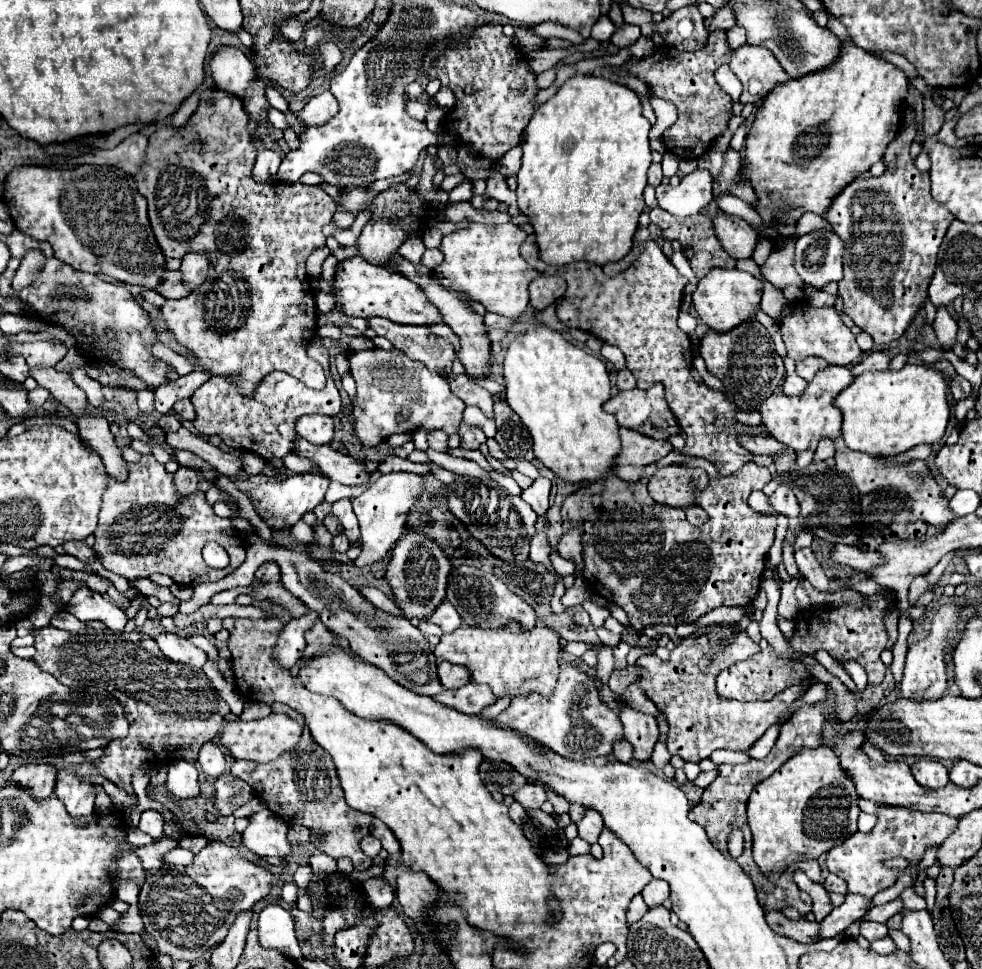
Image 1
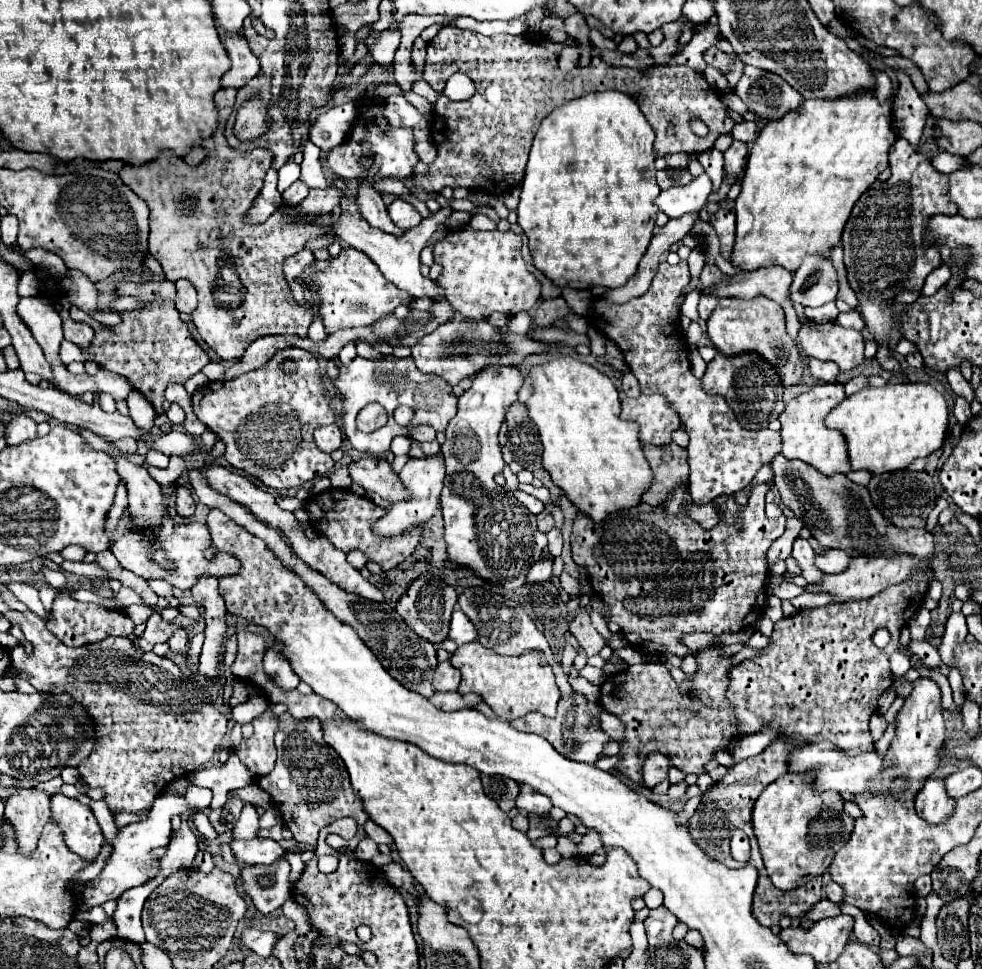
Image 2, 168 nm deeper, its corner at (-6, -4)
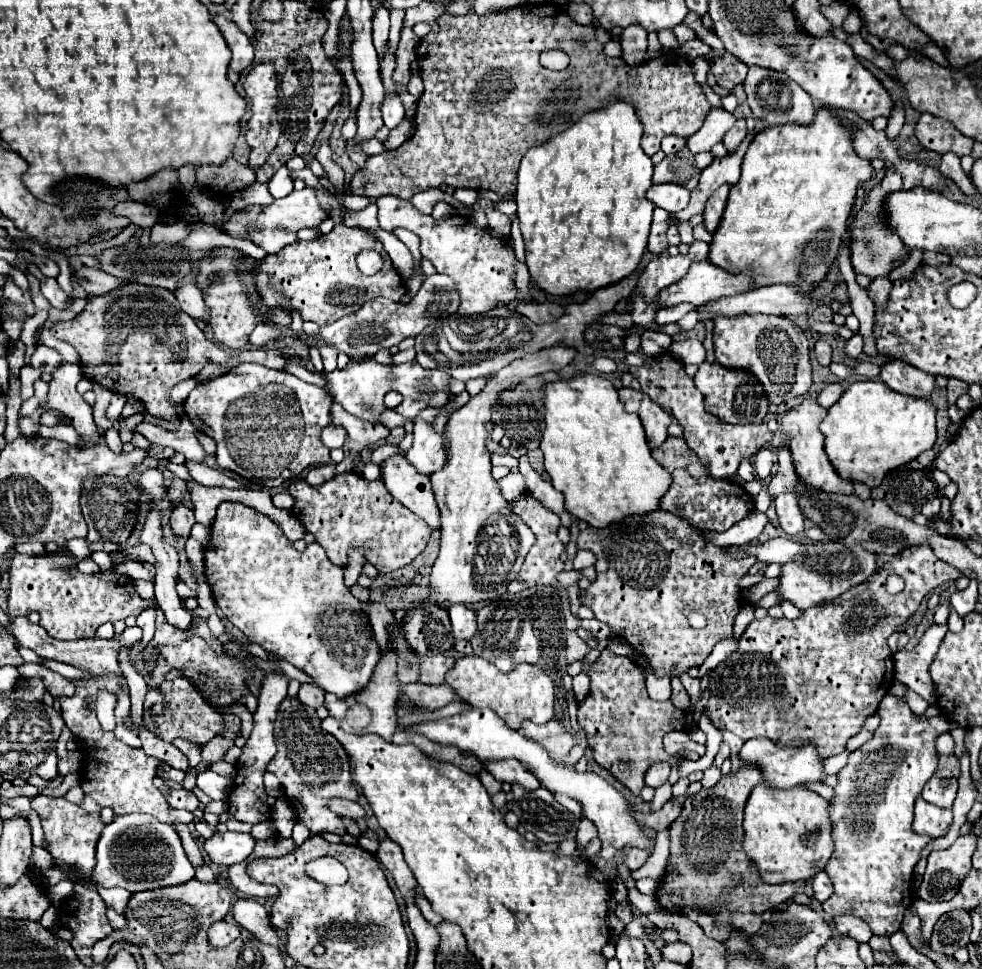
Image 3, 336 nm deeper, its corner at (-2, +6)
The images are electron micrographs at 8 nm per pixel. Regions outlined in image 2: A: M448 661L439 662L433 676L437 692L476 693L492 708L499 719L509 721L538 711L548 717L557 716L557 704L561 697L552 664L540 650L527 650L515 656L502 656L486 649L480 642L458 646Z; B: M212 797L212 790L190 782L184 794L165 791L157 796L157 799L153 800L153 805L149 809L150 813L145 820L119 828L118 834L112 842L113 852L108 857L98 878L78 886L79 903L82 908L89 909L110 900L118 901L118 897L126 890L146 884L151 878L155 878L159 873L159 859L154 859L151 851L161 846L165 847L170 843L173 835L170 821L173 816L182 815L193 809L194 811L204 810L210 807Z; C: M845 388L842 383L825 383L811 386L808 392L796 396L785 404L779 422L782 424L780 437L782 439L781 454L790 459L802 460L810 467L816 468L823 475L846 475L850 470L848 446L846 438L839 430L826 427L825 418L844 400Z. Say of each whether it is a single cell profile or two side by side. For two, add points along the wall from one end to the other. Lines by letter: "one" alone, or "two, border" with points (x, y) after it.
A: two, border (448, 660), (460, 673), (457, 690)
B: one
C: one

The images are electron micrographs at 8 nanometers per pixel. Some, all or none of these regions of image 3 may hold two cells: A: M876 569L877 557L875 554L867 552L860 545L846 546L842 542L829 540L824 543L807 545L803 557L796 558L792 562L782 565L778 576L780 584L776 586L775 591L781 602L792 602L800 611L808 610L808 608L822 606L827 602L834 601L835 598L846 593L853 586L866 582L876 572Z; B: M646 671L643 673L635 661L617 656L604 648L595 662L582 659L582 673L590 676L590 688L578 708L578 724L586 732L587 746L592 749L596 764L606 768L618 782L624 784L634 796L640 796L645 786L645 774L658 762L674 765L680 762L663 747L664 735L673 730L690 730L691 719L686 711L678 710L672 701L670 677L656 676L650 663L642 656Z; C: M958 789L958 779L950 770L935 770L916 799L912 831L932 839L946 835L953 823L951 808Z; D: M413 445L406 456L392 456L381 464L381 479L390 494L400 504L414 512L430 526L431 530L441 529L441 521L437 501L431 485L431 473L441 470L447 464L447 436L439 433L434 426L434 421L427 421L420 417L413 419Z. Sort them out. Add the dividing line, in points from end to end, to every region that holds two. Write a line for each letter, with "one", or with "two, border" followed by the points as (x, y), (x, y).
A: one
B: two, border (645, 673), (644, 683), (647, 694), (655, 700), (669, 700)
C: two, border (920, 797), (934, 805), (950, 809)
D: two, border (405, 456), (419, 472), (429, 475)

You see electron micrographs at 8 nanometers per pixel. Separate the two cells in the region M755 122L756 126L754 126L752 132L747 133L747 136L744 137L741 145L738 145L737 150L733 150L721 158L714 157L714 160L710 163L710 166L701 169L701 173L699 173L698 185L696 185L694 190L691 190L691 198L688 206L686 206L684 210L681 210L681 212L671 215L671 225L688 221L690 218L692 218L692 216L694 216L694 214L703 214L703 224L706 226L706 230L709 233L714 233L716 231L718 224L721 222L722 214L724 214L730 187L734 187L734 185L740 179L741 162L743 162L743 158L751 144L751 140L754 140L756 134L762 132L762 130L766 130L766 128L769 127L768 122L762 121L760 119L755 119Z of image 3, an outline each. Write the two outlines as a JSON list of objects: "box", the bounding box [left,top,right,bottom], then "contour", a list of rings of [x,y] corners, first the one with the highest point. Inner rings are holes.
[{"box":[671,119,769,225],"contour":[[[755,119],[756,126],[752,132],[748,132],[747,136],[738,145],[737,150],[733,150],[721,158],[714,157],[710,166],[701,169],[699,173],[698,185],[691,190],[691,198],[688,206],[676,214],[671,215],[671,225],[676,225],[683,221],[688,221],[694,214],[703,214],[706,201],[720,186],[729,185],[734,187],[741,176],[741,162],[756,134],[766,130],[769,127],[768,122]]]},{"box":[703,185,729,233],"contour":[[[729,185],[720,186],[706,201],[703,213],[703,224],[709,233],[714,233],[721,222],[722,214],[728,201]]]}]

